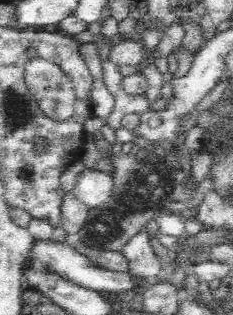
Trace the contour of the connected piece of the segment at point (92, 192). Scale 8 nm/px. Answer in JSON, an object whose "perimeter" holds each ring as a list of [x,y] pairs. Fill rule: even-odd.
{"perimeter":[[[87,168],[77,175],[72,193],[87,208],[94,209],[111,198],[113,187],[113,179],[107,173]]]}

